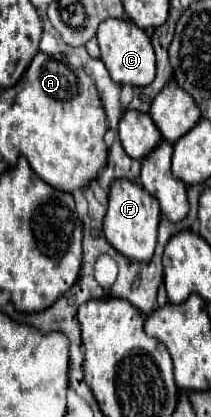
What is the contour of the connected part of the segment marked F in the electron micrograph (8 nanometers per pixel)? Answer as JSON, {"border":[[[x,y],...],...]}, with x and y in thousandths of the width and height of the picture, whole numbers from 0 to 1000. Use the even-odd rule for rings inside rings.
{"border":[[[559,432],[540,451],[521,451],[512,470],[512,508],[493,518],[493,561],[512,580],[597,619],[654,628],[711,628],[739,595],[739,556],[758,537],[758,494],[730,475],[654,441],[616,441],[607,432]]]}

